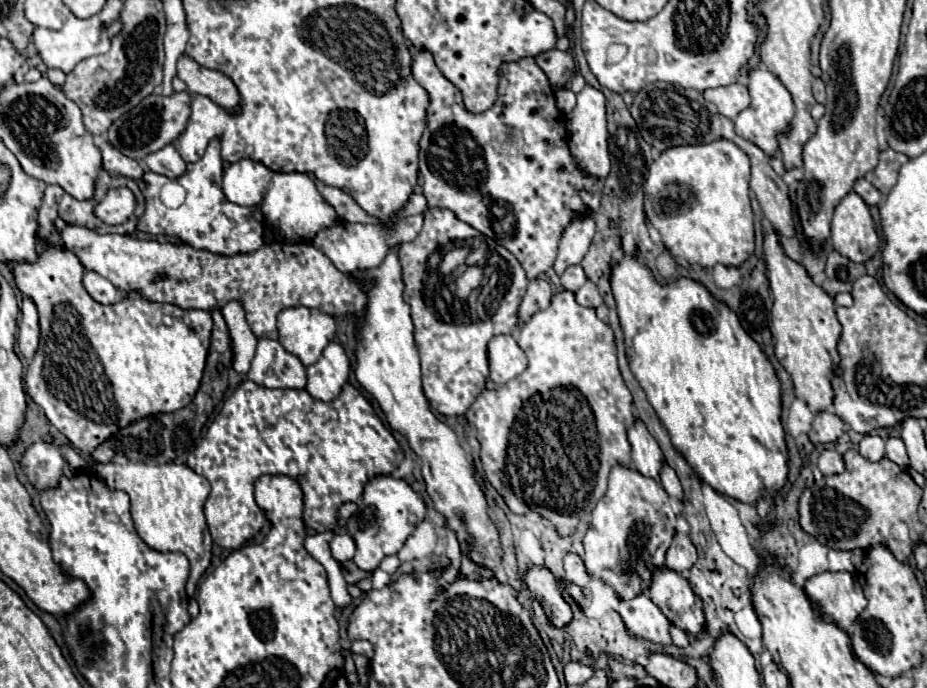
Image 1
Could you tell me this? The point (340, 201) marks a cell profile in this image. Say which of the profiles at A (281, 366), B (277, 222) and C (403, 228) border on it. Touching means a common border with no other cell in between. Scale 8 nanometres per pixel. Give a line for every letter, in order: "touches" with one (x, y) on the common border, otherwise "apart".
A: apart
B: touches (329, 204)
C: touches (359, 222)

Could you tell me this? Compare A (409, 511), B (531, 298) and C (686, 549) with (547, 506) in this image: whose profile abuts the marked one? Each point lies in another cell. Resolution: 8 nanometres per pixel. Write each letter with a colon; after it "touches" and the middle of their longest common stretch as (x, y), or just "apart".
A: apart
B: touches (540, 309)
C: apart

